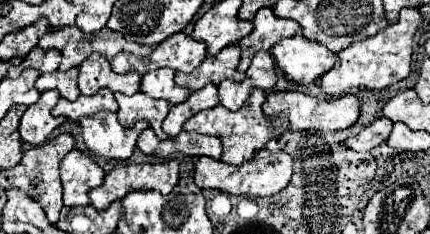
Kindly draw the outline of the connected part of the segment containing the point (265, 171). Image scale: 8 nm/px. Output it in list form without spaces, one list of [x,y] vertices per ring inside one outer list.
[[[263,148],[259,154],[255,154],[251,160],[247,160],[241,166],[229,166],[221,160],[211,160],[207,156],[201,156],[195,166],[195,184],[199,188],[211,188],[221,190],[225,194],[245,194],[245,196],[271,196],[281,192],[293,174],[293,160],[287,156],[287,152],[271,152]]]

